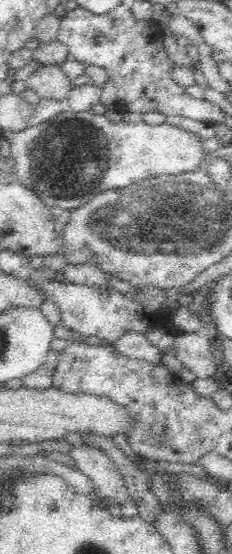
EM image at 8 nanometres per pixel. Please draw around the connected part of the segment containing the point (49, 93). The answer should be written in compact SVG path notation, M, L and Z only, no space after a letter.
M40 65L28 77L23 79L25 87L35 91L40 99L56 99L66 101L72 89L70 79L60 66Z

